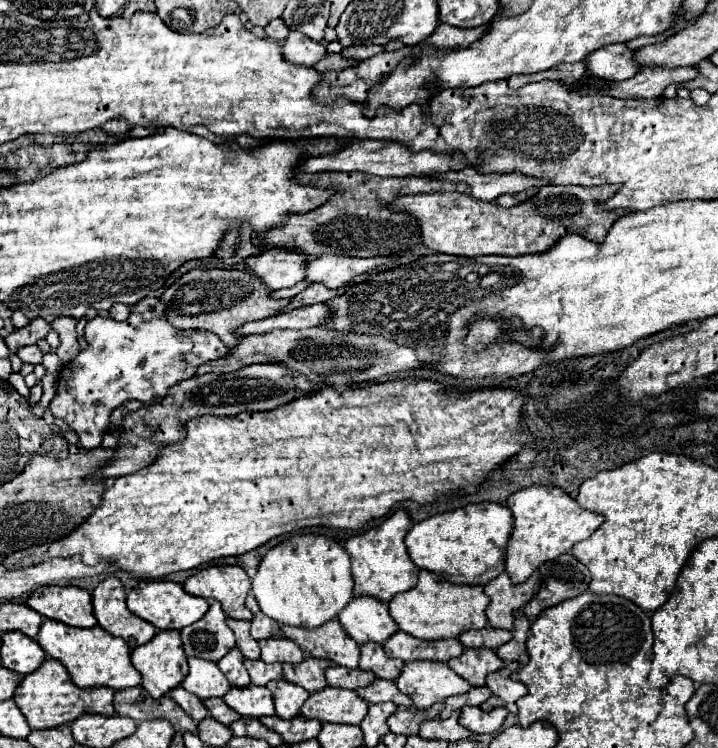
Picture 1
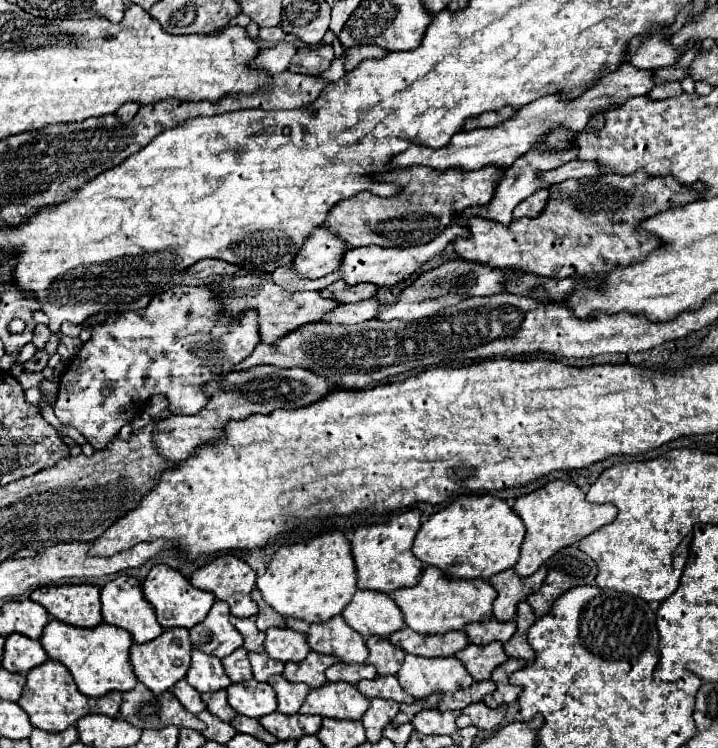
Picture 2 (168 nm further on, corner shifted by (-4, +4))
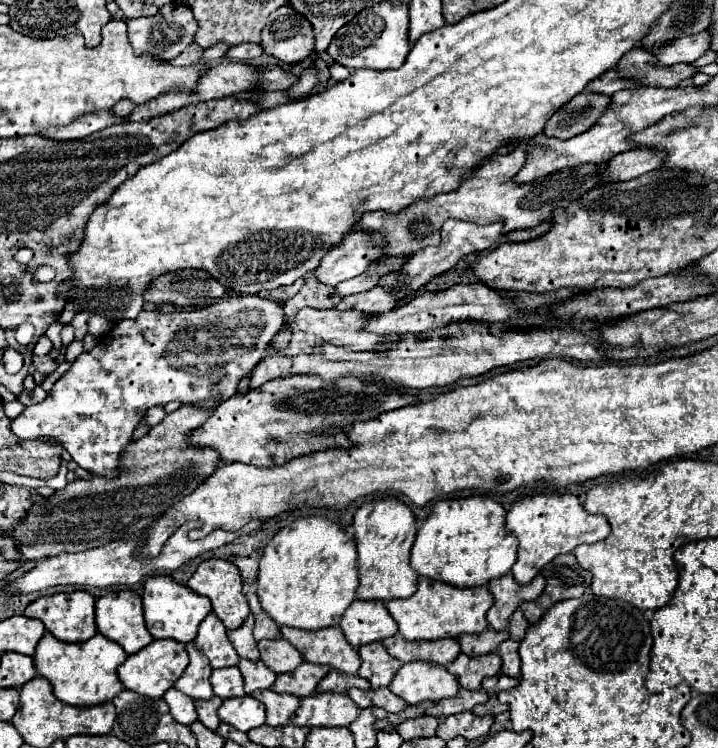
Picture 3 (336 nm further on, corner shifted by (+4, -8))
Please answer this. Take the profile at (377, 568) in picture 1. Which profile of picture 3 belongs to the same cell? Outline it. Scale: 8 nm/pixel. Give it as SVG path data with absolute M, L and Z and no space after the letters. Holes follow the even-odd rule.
M396 498L372 500L354 514L354 542L358 552L358 600L388 602L408 598L418 588L418 574L410 568L410 548L416 538L416 520L412 510Z

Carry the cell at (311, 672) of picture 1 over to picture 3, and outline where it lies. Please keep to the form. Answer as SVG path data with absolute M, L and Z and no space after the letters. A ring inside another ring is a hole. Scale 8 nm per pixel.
M302 662L294 672L280 674L272 686L274 692L294 694L298 698L306 698L316 694L318 682L328 674L328 666L318 666L310 662Z

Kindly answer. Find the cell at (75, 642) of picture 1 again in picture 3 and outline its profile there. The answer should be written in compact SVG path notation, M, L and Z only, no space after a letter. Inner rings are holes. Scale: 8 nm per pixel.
M50 632L42 636L42 640L36 646L34 654L34 666L40 676L44 676L52 688L58 700L72 706L98 706L104 702L110 702L114 696L118 696L124 686L118 680L118 666L128 658L122 646L118 646L112 640L106 640L104 636L96 634L86 642L60 642Z

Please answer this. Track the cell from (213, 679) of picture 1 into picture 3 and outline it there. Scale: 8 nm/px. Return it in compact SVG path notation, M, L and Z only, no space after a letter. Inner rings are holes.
M186 644L186 650L190 656L190 664L184 670L182 678L174 684L174 688L194 700L208 700L214 696L212 684L208 680L212 668L210 668L208 660L194 648L194 644Z

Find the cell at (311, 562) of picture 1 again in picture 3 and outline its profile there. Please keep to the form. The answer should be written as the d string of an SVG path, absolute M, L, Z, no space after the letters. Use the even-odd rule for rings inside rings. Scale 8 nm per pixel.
M322 516L296 518L264 548L258 570L258 598L262 610L278 624L300 630L338 626L358 588L356 544L338 524Z

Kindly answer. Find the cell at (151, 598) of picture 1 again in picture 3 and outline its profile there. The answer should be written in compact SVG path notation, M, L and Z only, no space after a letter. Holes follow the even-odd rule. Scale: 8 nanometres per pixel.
M150 576L144 582L142 604L144 604L144 618L146 618L148 632L156 640L174 638L174 640L178 640L182 644L188 644L188 642L192 642L196 638L200 622L212 610L208 598L192 594L188 586L182 586L182 584L174 582L170 576Z

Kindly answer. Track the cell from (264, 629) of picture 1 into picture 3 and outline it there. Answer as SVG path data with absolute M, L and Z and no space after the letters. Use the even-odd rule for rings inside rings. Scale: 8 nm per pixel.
M248 592L246 594L246 600L248 600L248 606L254 614L254 620L256 620L256 626L254 626L254 640L260 642L262 638L280 638L280 628L278 624L260 608L260 602L258 602L258 596L256 592Z

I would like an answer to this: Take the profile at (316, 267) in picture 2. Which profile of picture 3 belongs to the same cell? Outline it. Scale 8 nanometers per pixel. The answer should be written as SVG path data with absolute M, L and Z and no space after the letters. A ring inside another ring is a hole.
M364 232L346 234L340 244L332 246L326 252L318 268L314 270L314 276L320 284L326 286L336 286L342 280L350 280L362 274L372 260L384 258L380 246L382 246L382 236L364 234Z

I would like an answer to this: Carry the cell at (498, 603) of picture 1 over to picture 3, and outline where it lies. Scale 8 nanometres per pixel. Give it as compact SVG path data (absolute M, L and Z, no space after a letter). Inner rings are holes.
M508 574L496 580L488 582L488 590L494 596L494 604L486 614L486 620L490 624L492 630L506 630L508 620L512 616L512 612L528 600L536 600L540 596L540 592L544 590L544 576L536 576L530 584L522 586L516 584L516 580Z

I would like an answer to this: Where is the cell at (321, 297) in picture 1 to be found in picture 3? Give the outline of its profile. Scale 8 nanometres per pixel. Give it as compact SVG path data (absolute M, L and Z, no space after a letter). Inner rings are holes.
M372 288L368 292L352 294L342 300L342 308L346 310L360 310L364 314L380 314L392 310L398 300L406 298L406 292L400 292L398 296L392 296L390 292L384 292L384 288Z

